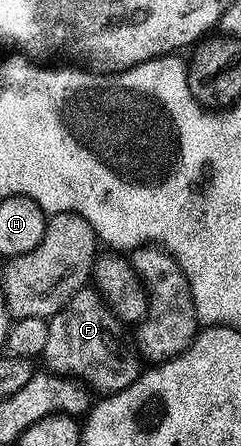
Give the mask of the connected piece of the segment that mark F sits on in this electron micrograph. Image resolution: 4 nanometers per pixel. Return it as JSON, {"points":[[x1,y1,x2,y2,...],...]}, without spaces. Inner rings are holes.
{"points":[[97,290,77,291,48,320,48,341,41,353,41,358,46,359,45,370,56,375,73,377,91,392,99,391,97,394,102,397,128,389,128,385,132,385,132,381,136,381,142,374,144,367,131,344,130,347,126,344,122,330,123,324,106,306]]}

